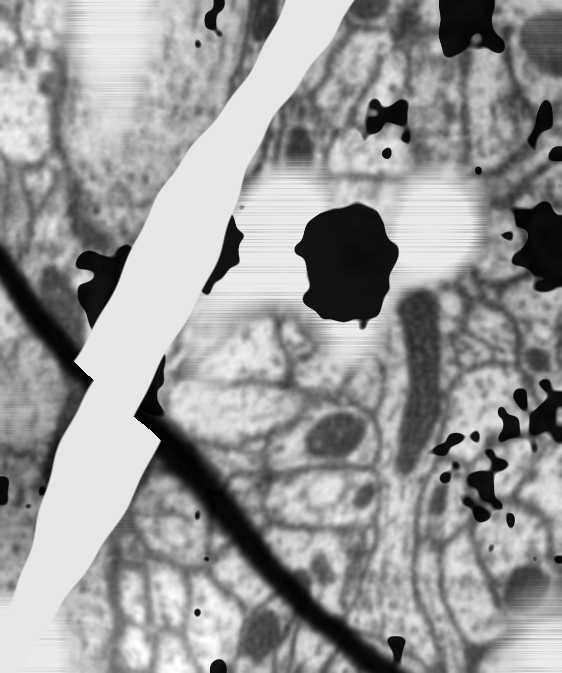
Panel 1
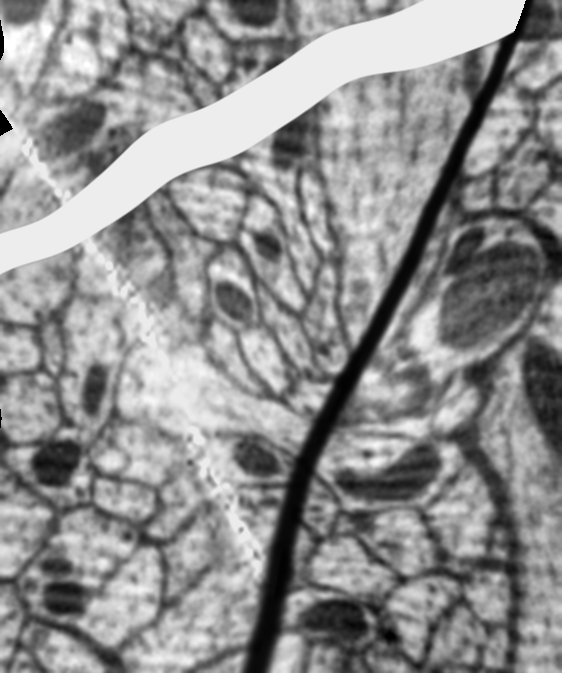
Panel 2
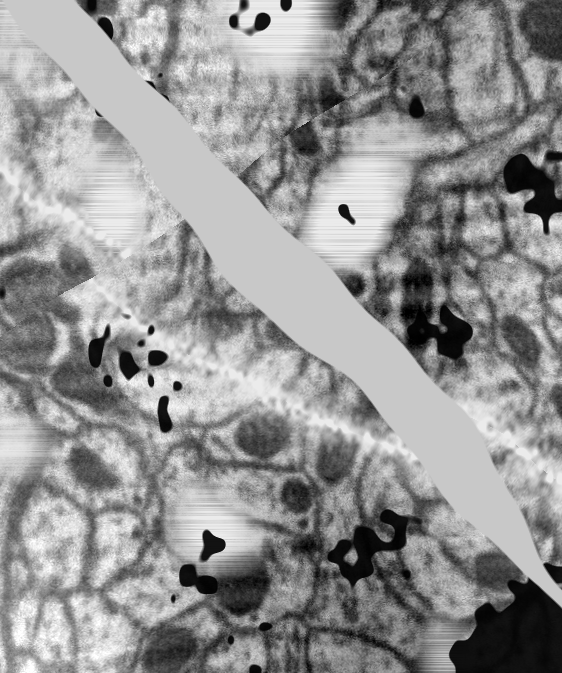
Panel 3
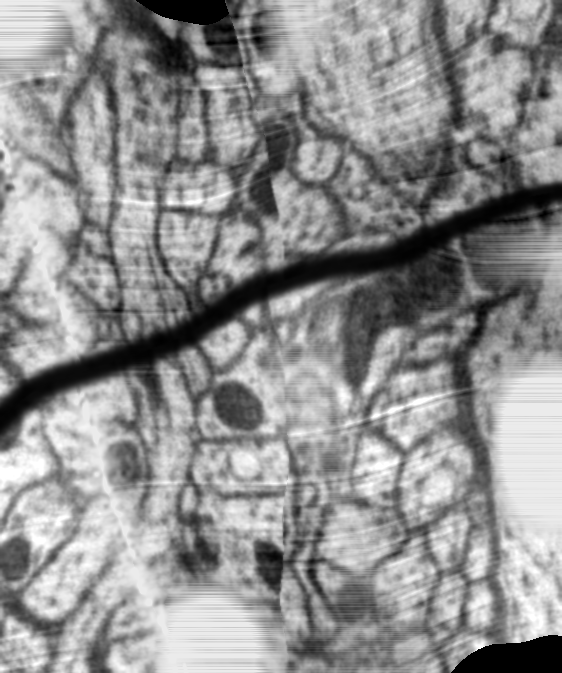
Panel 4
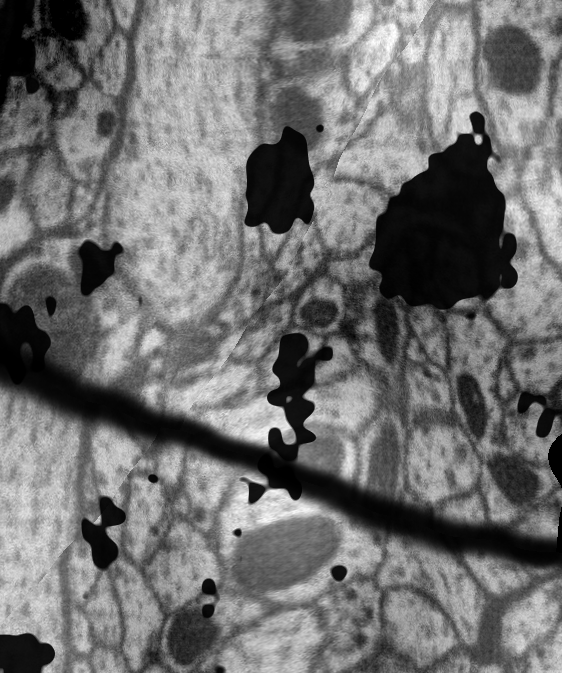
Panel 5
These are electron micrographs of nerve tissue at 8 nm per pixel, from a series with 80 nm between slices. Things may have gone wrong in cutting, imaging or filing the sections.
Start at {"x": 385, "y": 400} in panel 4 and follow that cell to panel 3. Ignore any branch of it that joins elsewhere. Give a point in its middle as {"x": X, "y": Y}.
{"x": 102, "y": 467}

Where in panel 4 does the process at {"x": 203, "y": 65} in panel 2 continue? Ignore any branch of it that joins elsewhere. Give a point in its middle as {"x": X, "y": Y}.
{"x": 234, "y": 138}

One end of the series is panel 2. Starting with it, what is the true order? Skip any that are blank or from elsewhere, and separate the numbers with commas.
2, 5, 3, 1, 4

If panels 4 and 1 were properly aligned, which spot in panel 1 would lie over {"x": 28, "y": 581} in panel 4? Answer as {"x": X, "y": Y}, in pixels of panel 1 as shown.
{"x": 503, "y": 607}

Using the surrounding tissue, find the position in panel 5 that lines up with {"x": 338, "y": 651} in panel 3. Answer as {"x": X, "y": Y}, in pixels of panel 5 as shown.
{"x": 408, "y": 609}

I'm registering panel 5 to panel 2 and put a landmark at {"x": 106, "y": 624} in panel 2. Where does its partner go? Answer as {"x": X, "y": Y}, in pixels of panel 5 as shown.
{"x": 501, "y": 573}

